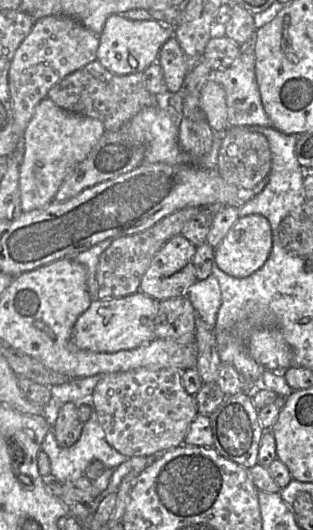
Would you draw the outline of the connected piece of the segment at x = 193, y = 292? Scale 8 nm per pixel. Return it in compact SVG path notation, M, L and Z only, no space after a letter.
M214 276L197 280L188 288L185 295L191 302L196 314L210 327L214 328L221 305L221 291Z

